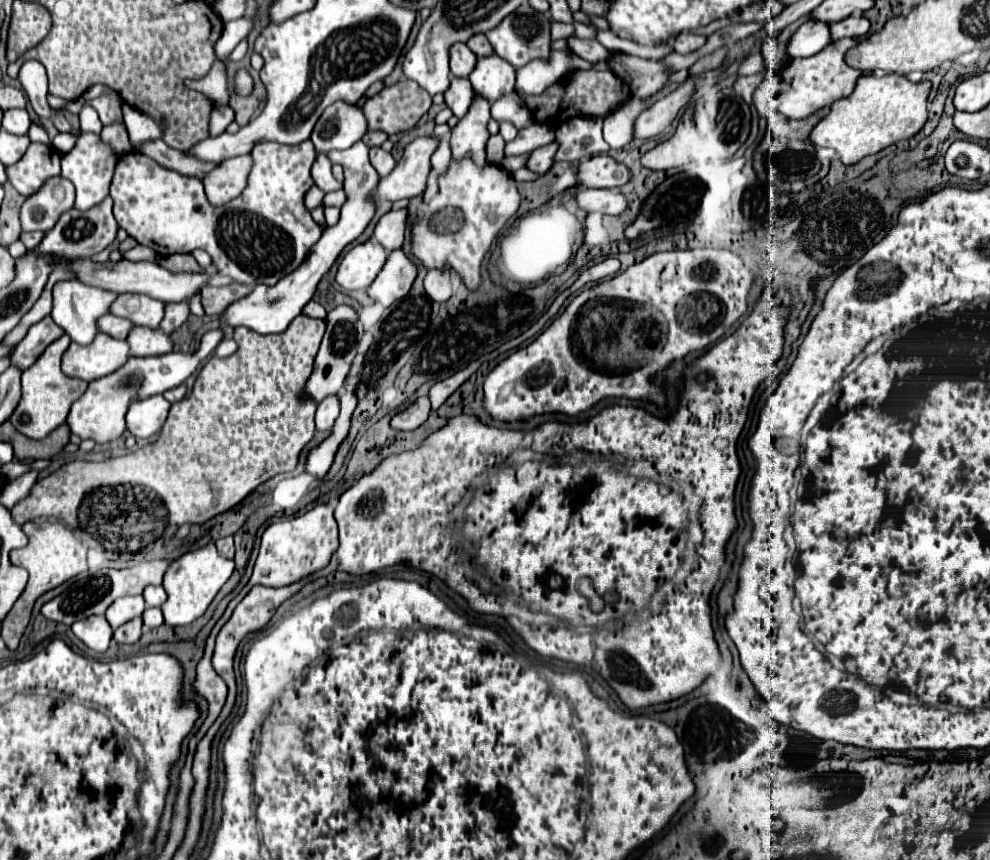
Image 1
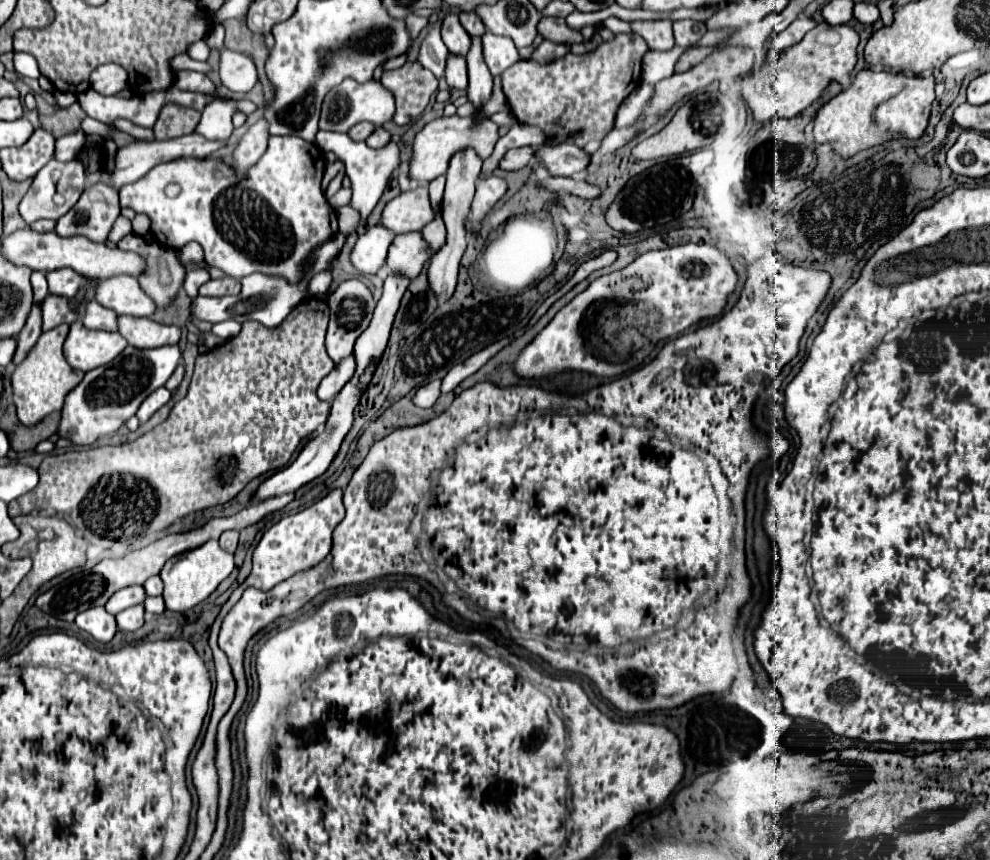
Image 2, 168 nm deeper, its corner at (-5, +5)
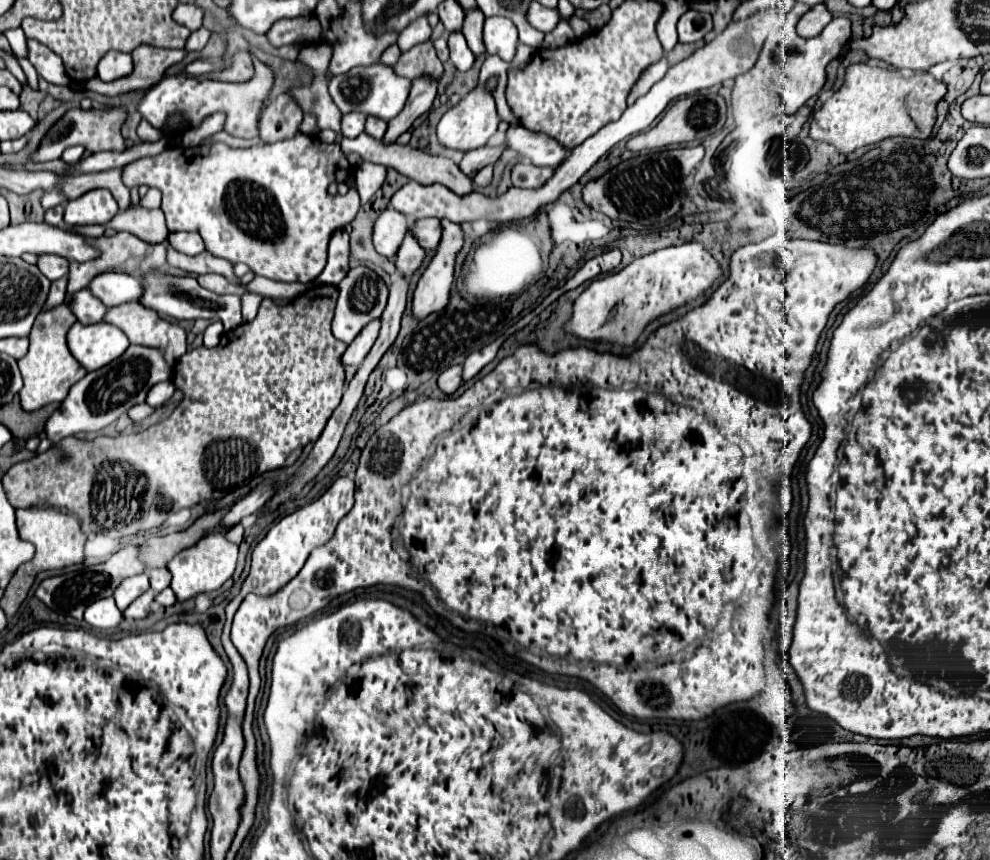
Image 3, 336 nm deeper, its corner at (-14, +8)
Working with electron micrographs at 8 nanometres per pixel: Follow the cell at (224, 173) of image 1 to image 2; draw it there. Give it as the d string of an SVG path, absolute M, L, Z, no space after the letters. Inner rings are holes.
M259 120L257 124L253 124L245 136L241 138L241 142L237 144L237 148L233 150L233 162L231 162L231 168L245 176L247 170L251 166L255 166L255 162L259 162L259 158L265 154L267 150L267 122Z

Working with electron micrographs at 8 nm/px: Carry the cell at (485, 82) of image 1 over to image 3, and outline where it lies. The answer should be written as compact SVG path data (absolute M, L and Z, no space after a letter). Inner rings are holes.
M486 17L484 45L488 55L500 55L504 61L512 61L518 45L516 25L506 17Z

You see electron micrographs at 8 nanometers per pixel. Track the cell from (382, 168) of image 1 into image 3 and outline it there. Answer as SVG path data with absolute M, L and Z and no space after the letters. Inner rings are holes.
M368 117L366 119L366 125L364 125L364 131L368 133L368 135L372 135L372 137L376 137L376 139L382 139L384 137L384 133L386 133L386 121L382 121L382 119L376 119L376 117Z

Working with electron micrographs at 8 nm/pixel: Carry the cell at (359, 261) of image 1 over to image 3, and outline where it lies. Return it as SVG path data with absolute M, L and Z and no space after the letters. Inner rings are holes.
M386 207L378 215L376 225L374 225L372 241L374 241L376 251L390 259L398 251L406 231L408 231L406 215L400 215L400 211L394 211L392 207Z

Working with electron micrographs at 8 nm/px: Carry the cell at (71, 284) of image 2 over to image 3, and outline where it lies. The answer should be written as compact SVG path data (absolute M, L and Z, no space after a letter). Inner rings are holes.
M38 255L38 269L50 279L50 281L56 281L60 279L62 275L68 275L68 261L58 257L58 255Z

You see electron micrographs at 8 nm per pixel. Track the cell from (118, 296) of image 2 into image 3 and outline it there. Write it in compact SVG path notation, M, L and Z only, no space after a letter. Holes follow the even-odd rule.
M116 271L100 273L88 285L94 297L98 297L106 307L116 307L126 301L138 301L142 295L140 279Z

